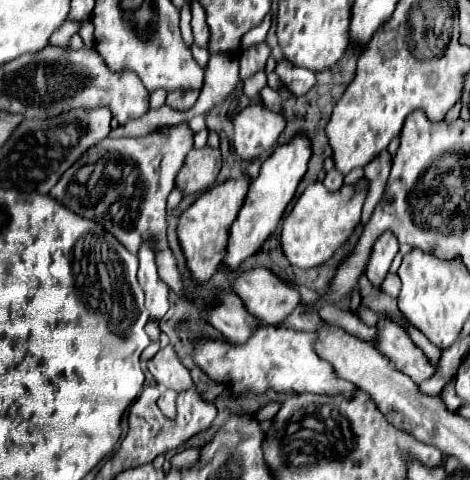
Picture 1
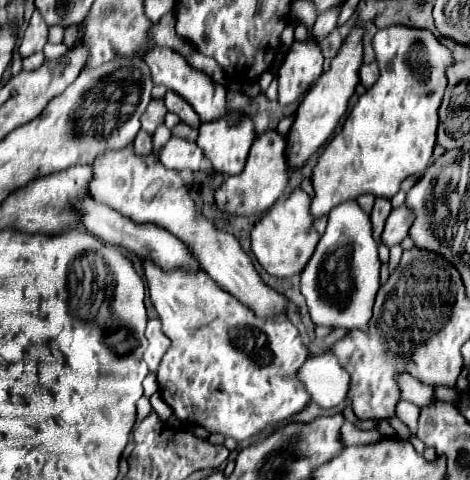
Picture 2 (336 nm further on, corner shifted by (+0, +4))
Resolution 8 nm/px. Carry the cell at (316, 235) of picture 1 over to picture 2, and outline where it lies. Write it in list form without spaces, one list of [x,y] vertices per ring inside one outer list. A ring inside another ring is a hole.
[[[297,187],[291,191],[287,197],[279,199],[253,227],[251,231],[251,249],[257,261],[263,265],[263,269],[269,275],[277,277],[293,277],[301,273],[311,259],[317,243],[319,243],[319,233],[313,229],[313,215],[309,211],[311,197]]]

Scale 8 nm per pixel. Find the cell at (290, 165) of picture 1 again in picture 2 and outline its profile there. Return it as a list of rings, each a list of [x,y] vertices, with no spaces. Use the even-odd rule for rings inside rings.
[[[353,29],[343,47],[339,49],[337,57],[331,63],[331,69],[327,73],[323,73],[317,83],[311,87],[311,91],[305,95],[305,99],[301,101],[297,113],[295,113],[295,121],[287,133],[287,163],[291,169],[299,169],[305,165],[305,161],[329,139],[329,135],[333,133],[337,121],[341,119],[341,115],[347,111],[347,103],[349,97],[355,91],[355,85],[359,83],[359,65],[361,65],[361,55],[363,55],[363,47],[361,47],[361,29]]]

